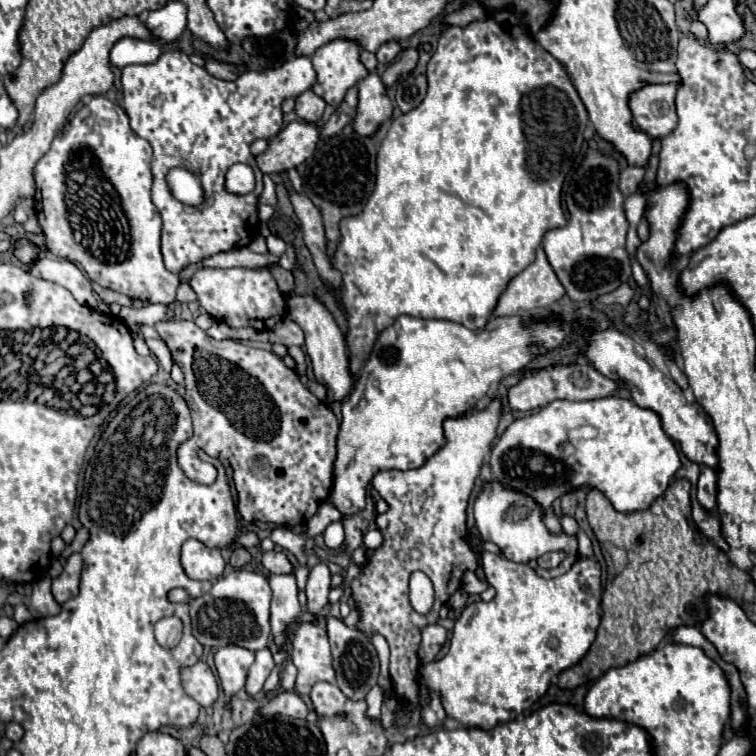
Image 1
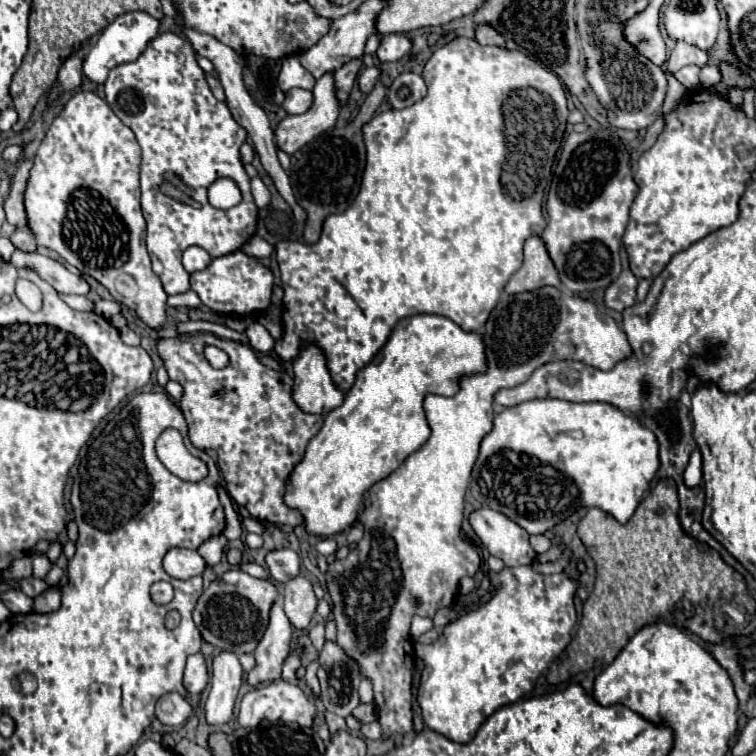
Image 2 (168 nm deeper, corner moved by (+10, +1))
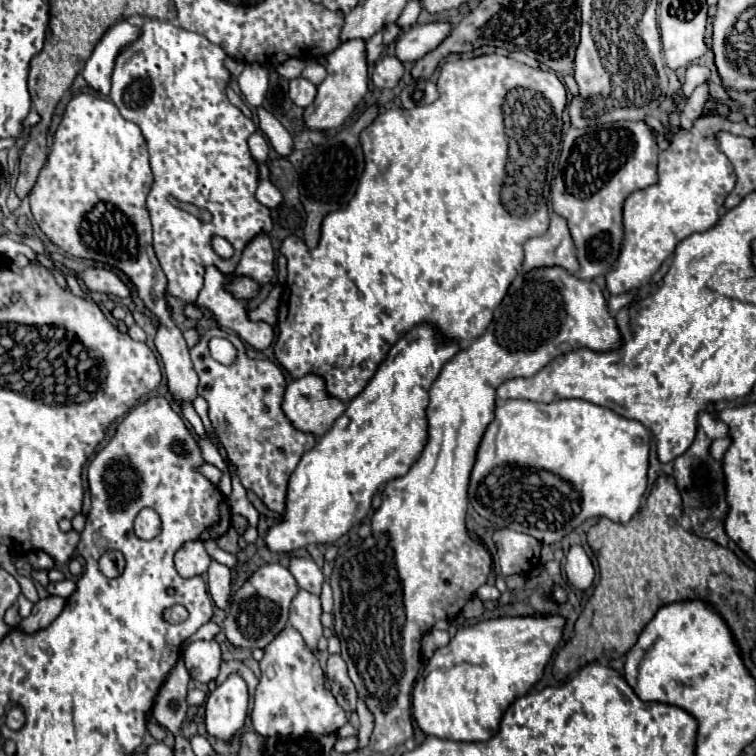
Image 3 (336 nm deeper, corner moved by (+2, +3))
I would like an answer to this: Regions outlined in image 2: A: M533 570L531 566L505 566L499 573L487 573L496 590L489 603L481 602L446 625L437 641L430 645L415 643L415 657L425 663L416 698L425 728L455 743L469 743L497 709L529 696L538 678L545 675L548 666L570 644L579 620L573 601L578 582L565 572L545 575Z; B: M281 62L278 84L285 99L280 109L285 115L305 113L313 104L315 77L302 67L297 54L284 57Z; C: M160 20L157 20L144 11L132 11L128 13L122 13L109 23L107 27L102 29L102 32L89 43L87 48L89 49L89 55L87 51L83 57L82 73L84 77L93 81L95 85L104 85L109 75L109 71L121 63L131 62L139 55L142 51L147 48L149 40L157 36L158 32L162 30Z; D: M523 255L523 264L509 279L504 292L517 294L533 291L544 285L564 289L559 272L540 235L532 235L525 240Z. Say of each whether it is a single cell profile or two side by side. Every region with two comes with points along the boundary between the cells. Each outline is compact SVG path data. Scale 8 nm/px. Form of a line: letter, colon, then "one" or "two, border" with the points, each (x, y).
A: one
B: two, border (311, 90), (291, 87), (284, 92)
C: one
D: one

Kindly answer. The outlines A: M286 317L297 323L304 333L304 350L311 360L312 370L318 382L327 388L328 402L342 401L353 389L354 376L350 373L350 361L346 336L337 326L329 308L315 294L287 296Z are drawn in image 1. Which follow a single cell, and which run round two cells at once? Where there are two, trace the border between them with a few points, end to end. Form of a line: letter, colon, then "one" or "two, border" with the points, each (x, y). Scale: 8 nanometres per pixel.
A: one

